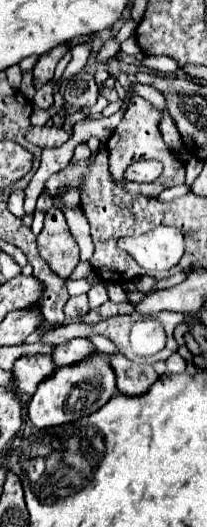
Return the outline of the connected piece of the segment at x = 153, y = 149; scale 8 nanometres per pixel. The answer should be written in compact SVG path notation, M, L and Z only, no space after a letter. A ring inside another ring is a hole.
M131 95L129 99L129 107L119 123L119 127L115 129L115 133L109 137L107 141L107 151L109 151L109 171L111 171L111 177L121 183L123 189L131 191L131 193L143 193L147 197L155 197L159 195L163 189L167 187L175 187L175 185L181 185L185 181L185 163L165 145L163 137L161 137L161 131L159 131L159 121L161 121L161 113L149 103L145 101L143 97L139 95ZM137 159L157 159L163 163L163 173L159 179L155 179L153 183L127 183L123 181L123 173L125 169L131 165L131 161L137 161Z

